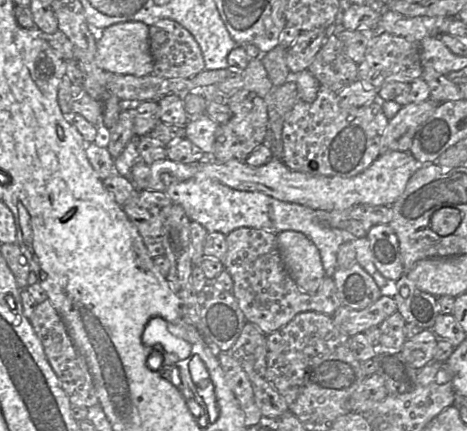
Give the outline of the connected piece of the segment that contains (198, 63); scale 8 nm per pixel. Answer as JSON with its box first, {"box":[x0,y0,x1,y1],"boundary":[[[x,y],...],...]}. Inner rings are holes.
{"box":[149,19,205,78],"boundary":[[[172,19],[149,26],[153,73],[163,78],[190,78],[205,70],[199,44],[192,34]]]}

